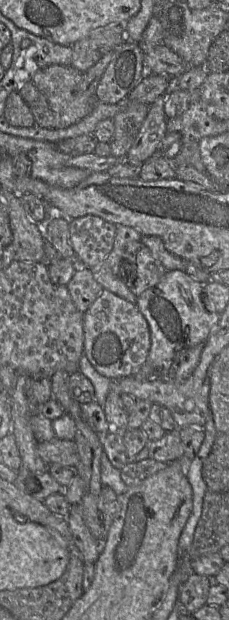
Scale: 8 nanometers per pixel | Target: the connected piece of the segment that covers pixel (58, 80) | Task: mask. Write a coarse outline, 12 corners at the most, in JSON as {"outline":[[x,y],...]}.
{"outline":[[72,65],[38,70],[19,93],[35,125],[61,129],[98,100]]}

